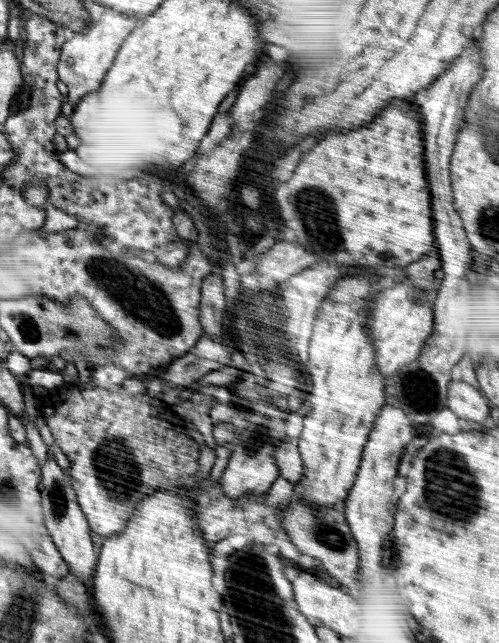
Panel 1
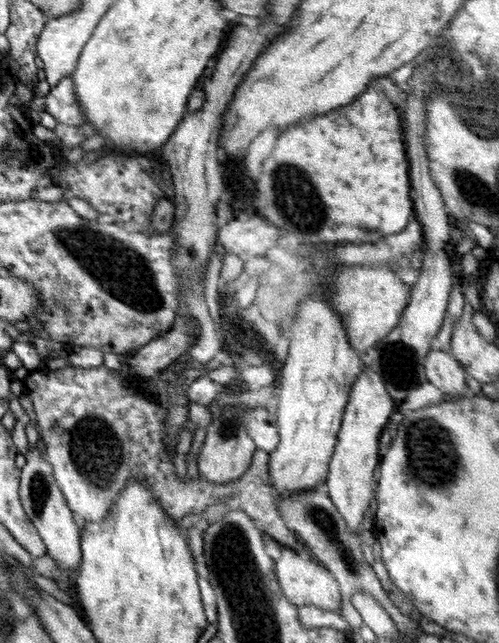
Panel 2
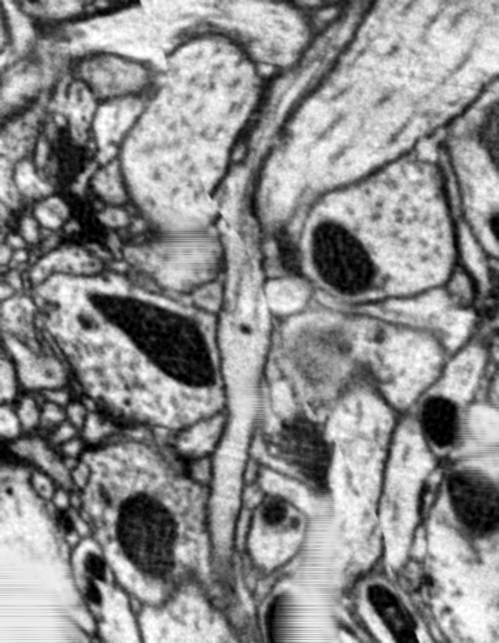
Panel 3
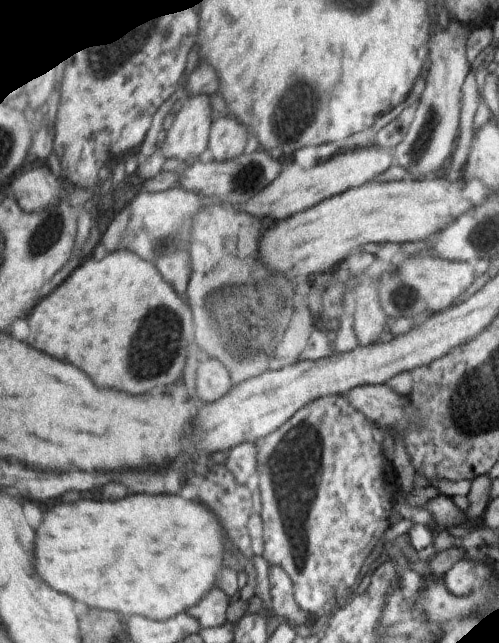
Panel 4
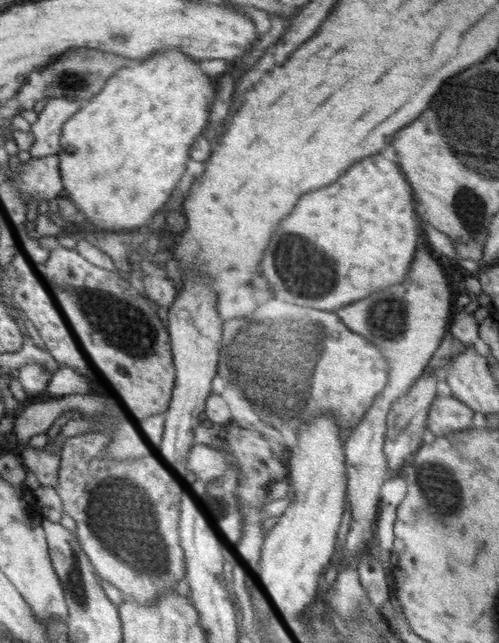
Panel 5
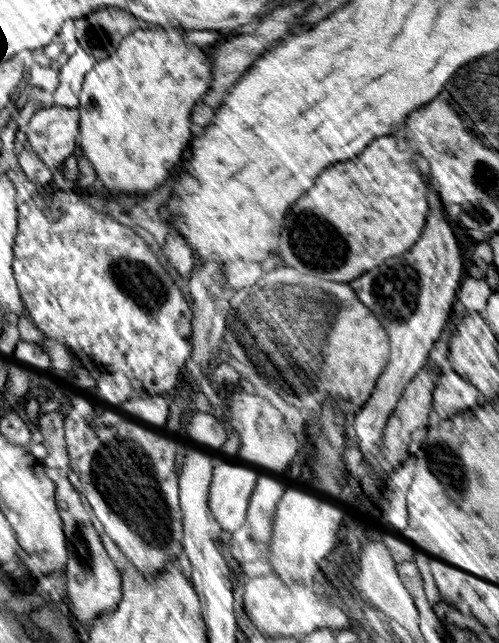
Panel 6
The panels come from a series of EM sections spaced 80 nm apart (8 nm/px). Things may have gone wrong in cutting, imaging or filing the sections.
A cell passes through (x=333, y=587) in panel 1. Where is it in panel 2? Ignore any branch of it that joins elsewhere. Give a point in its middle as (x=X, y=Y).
(x=303, y=582)

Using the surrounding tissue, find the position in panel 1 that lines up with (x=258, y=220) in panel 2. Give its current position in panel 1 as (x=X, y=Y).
(x=278, y=246)

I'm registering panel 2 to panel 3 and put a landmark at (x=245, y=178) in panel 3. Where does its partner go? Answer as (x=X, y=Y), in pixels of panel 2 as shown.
(x=200, y=124)

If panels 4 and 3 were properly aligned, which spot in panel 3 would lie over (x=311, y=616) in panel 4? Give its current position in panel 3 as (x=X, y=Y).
(x=37, y=280)

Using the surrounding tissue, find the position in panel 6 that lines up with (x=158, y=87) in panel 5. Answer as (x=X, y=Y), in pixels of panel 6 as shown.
(x=163, y=51)

